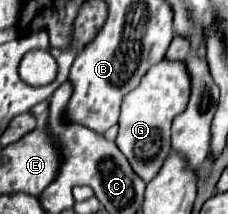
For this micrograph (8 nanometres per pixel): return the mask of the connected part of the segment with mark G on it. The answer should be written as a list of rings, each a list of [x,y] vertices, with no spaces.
[[[162,60],[154,64],[138,88],[134,88],[120,108],[118,136],[116,146],[128,158],[132,170],[144,180],[150,182],[162,168],[166,156],[170,154],[170,126],[174,116],[182,114],[190,96],[190,80],[184,70],[184,62]]]

